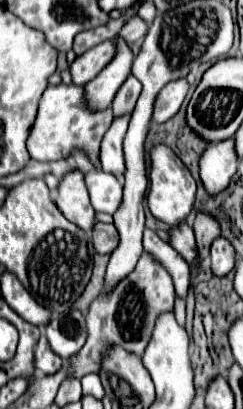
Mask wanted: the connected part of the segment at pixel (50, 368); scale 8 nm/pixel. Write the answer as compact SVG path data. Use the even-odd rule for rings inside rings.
M40 336L38 344L34 348L34 368L36 368L36 372L48 376L48 374L56 374L60 370L60 366L62 366L62 358L56 356L50 350L46 336Z

